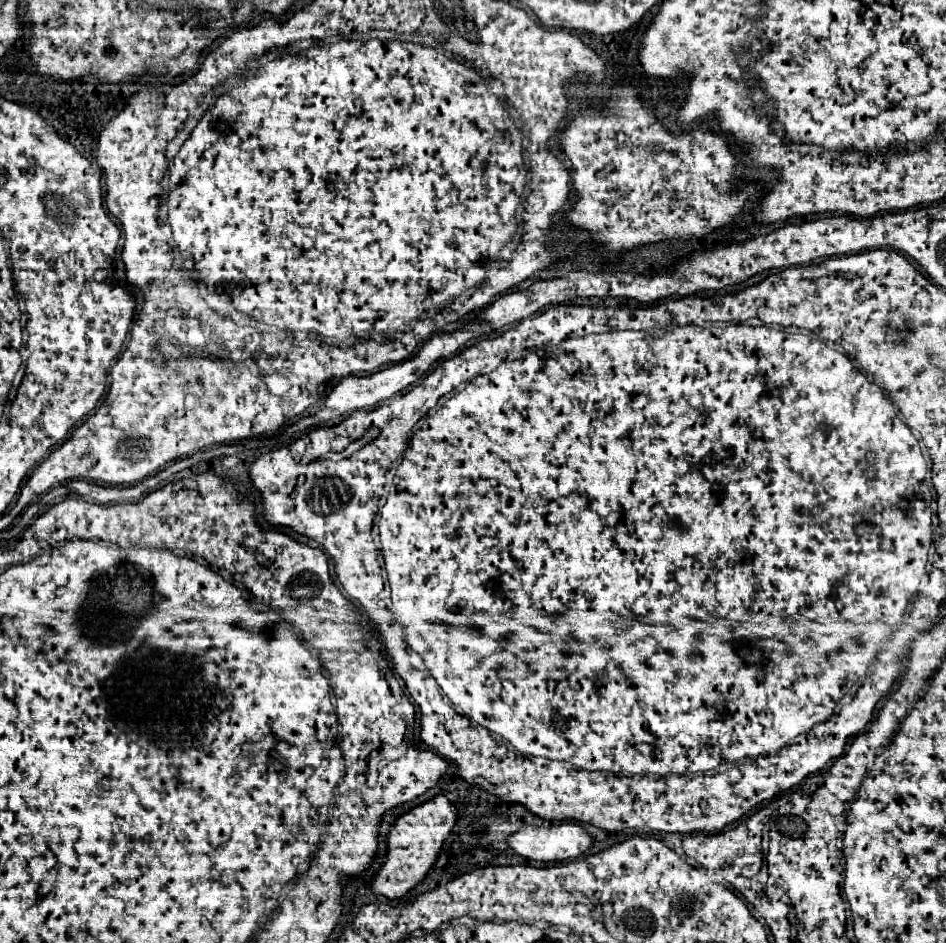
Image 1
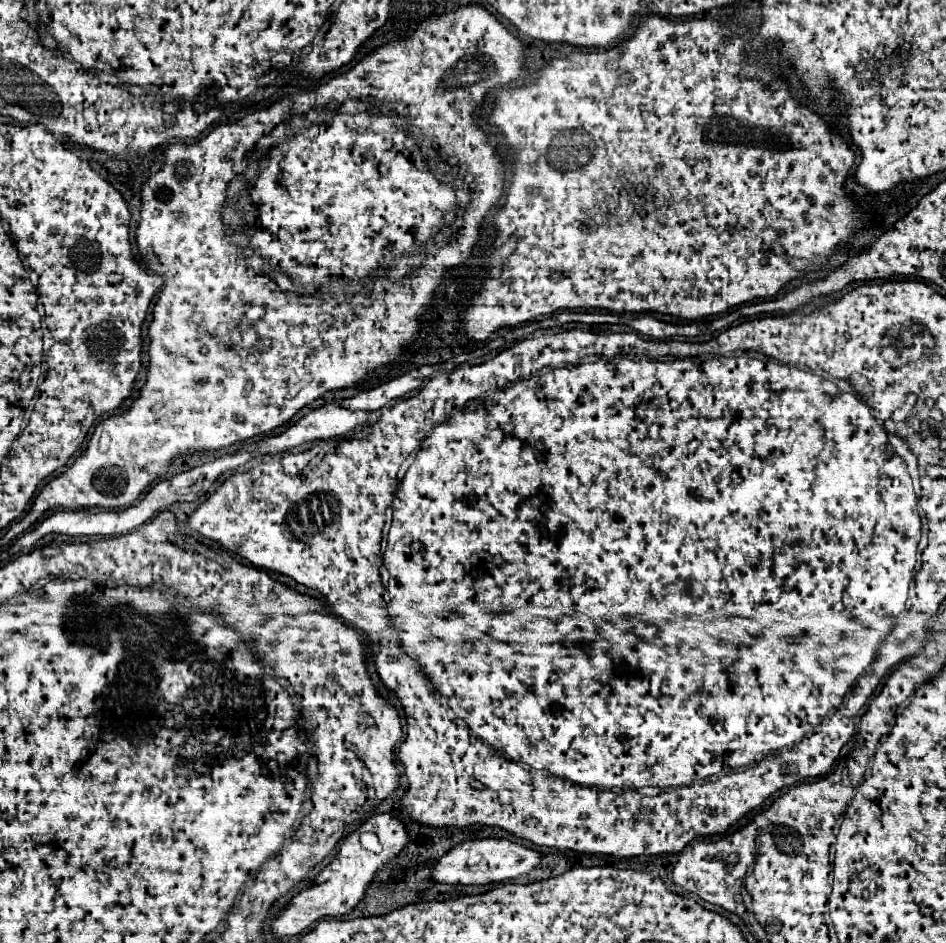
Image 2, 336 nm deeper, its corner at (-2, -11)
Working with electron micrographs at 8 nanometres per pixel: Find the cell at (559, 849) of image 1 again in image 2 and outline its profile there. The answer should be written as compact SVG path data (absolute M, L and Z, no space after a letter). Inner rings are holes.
M472 839L464 841L456 847L452 847L448 853L440 857L434 865L432 881L436 883L450 883L450 885L488 885L488 883L500 883L504 879L520 877L522 873L528 873L540 863L540 853L534 849L528 849L524 845L518 845L508 839Z

